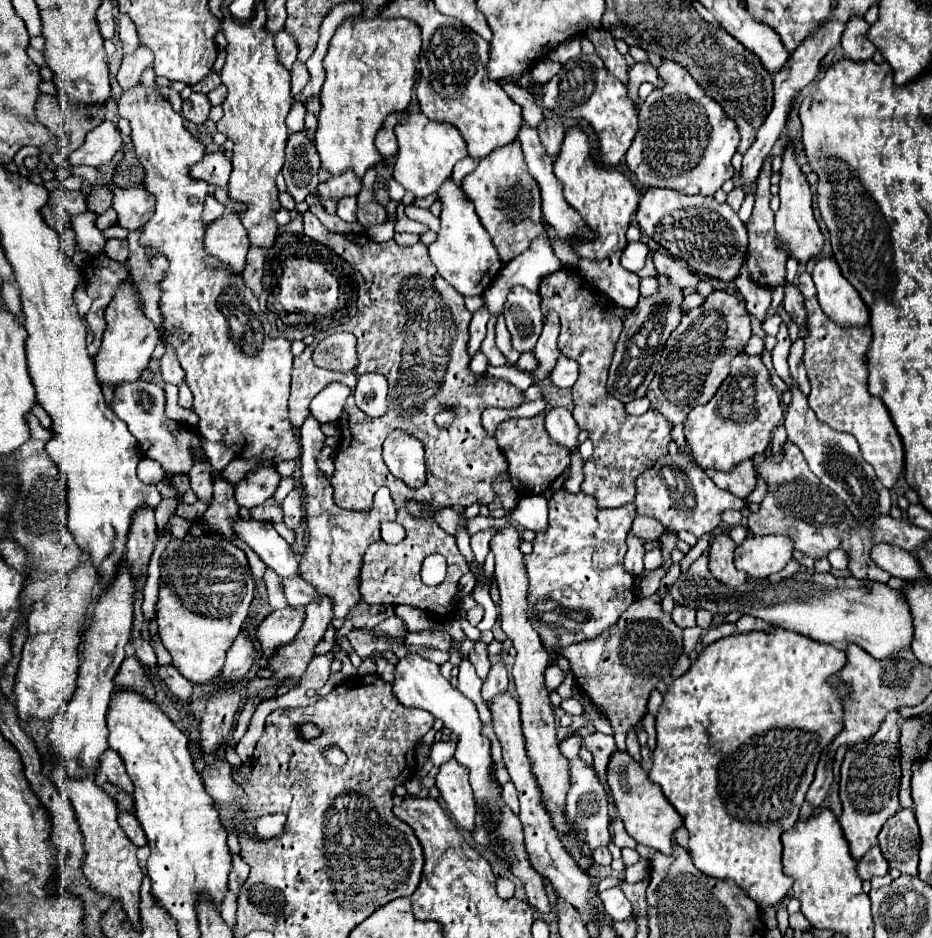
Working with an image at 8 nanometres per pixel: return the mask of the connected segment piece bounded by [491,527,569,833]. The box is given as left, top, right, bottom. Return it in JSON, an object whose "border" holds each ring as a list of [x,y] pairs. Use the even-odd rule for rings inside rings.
{"border":[[[503,527],[499,529],[493,539],[491,539],[491,553],[495,555],[495,579],[497,587],[501,593],[501,629],[505,635],[513,641],[513,647],[517,649],[515,663],[513,663],[513,679],[519,695],[519,705],[521,705],[521,723],[523,723],[523,735],[527,741],[527,755],[531,757],[533,763],[533,773],[537,777],[537,783],[543,791],[543,803],[553,819],[553,827],[557,833],[567,831],[567,825],[563,821],[563,803],[565,795],[569,789],[569,771],[567,771],[567,759],[559,753],[557,745],[557,735],[555,735],[555,719],[553,719],[553,707],[549,701],[549,691],[545,689],[545,679],[543,673],[547,669],[549,653],[545,651],[537,631],[529,623],[527,617],[527,569],[523,565],[523,553],[519,549],[521,537],[515,527]]]}

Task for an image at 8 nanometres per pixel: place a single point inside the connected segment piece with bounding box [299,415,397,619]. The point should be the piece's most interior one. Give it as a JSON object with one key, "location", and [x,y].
{"location":[338,538]}

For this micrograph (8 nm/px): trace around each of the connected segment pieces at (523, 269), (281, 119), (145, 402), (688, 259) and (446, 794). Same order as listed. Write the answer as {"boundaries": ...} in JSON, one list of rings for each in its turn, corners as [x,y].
{"boundaries":[[[[543,237],[535,239],[523,255],[515,257],[513,261],[509,261],[501,269],[499,277],[491,283],[487,293],[483,293],[483,301],[489,309],[489,313],[491,315],[501,315],[503,313],[505,297],[515,285],[529,283],[531,291],[537,291],[539,281],[543,281],[543,277],[549,277],[551,273],[555,273],[555,269],[561,269],[561,267],[563,265],[553,255],[551,243]]],[[[263,3],[257,7],[255,19],[249,23],[223,19],[221,25],[227,39],[227,61],[221,69],[221,81],[229,93],[223,103],[223,117],[217,121],[217,131],[235,141],[233,147],[233,171],[227,183],[231,203],[243,203],[243,211],[233,211],[249,233],[253,247],[269,251],[279,235],[275,213],[281,209],[275,177],[283,167],[283,151],[289,137],[285,117],[291,109],[291,75],[277,61],[273,47],[273,35],[265,31]]],[[[139,379],[133,383],[119,385],[115,389],[115,399],[111,409],[127,423],[131,435],[139,441],[139,449],[143,457],[157,461],[165,471],[189,475],[197,459],[205,459],[199,433],[193,427],[183,425],[181,421],[169,419],[165,415],[165,391],[157,383]]],[[[651,187],[643,193],[637,209],[637,225],[641,231],[649,237],[653,237],[659,245],[663,245],[673,257],[683,259],[695,273],[721,279],[725,283],[733,283],[737,275],[741,273],[741,267],[745,265],[747,257],[747,227],[739,219],[737,211],[733,211],[727,203],[717,203],[713,197],[701,197],[701,195],[683,195],[673,189],[657,189]]],[[[455,759],[443,763],[439,767],[439,773],[435,777],[435,787],[439,789],[443,801],[447,803],[451,815],[455,817],[455,821],[467,829],[473,831],[475,829],[475,813],[477,813],[477,805],[475,805],[475,797],[473,797],[473,789],[469,785],[469,773],[463,765],[459,765]]]]}

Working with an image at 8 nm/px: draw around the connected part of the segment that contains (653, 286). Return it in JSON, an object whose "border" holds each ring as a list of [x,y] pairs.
{"border":[[[643,278],[640,280],[639,291],[642,296],[652,296],[658,291],[658,280],[656,278]]]}

